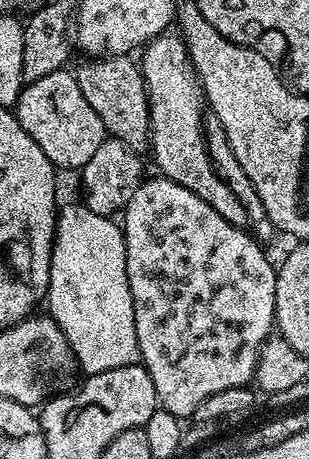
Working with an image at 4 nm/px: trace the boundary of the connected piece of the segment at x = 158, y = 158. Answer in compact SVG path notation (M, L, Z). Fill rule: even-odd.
M166 33L144 44L139 58L140 71L145 78L146 93L149 97L150 129L148 142L153 151L153 163L166 179L191 189L195 197L203 197L223 221L239 228L246 226L243 205L235 199L235 193L215 173L211 157L205 144L203 116L207 111L205 92L197 80L195 69L189 60L185 42L180 34Z

